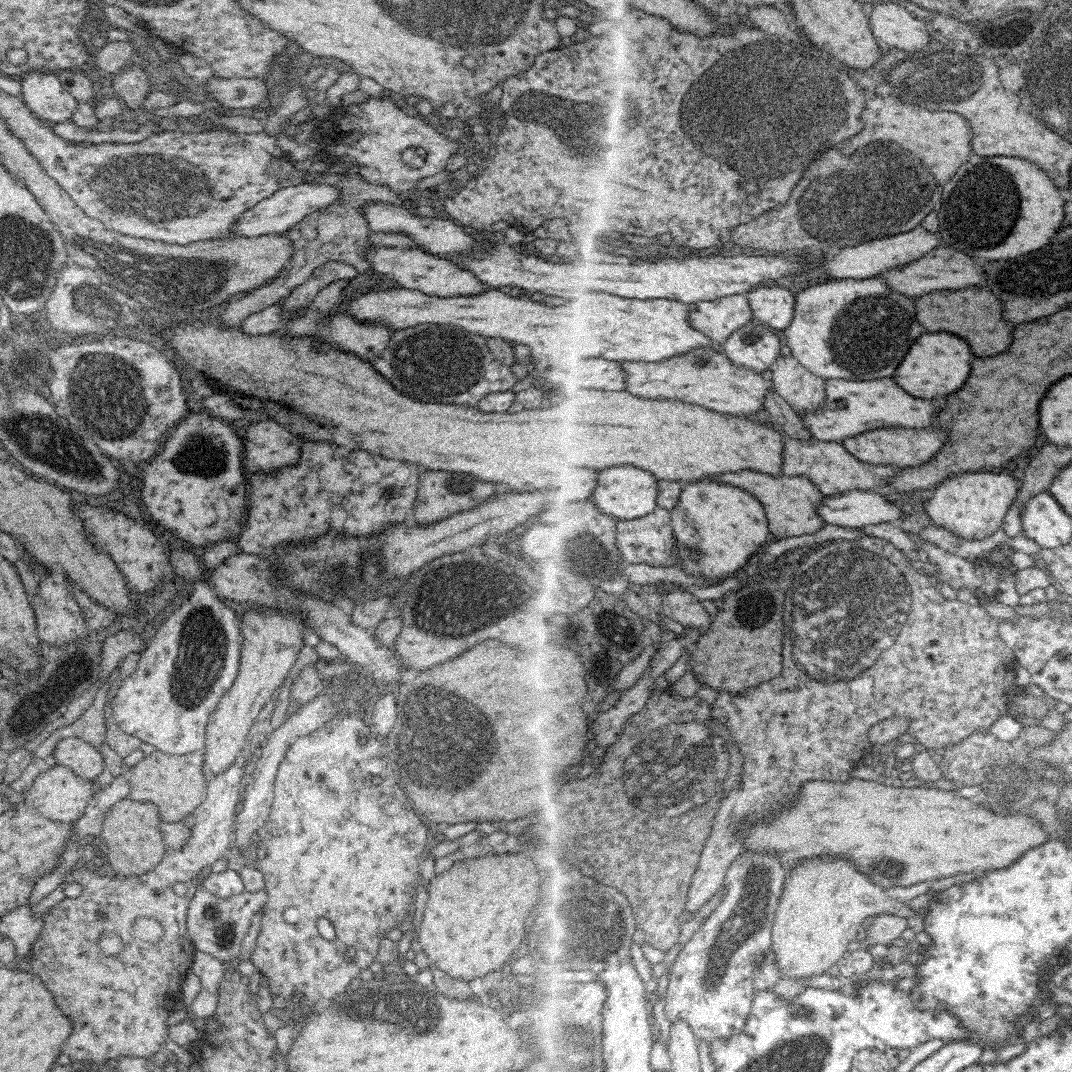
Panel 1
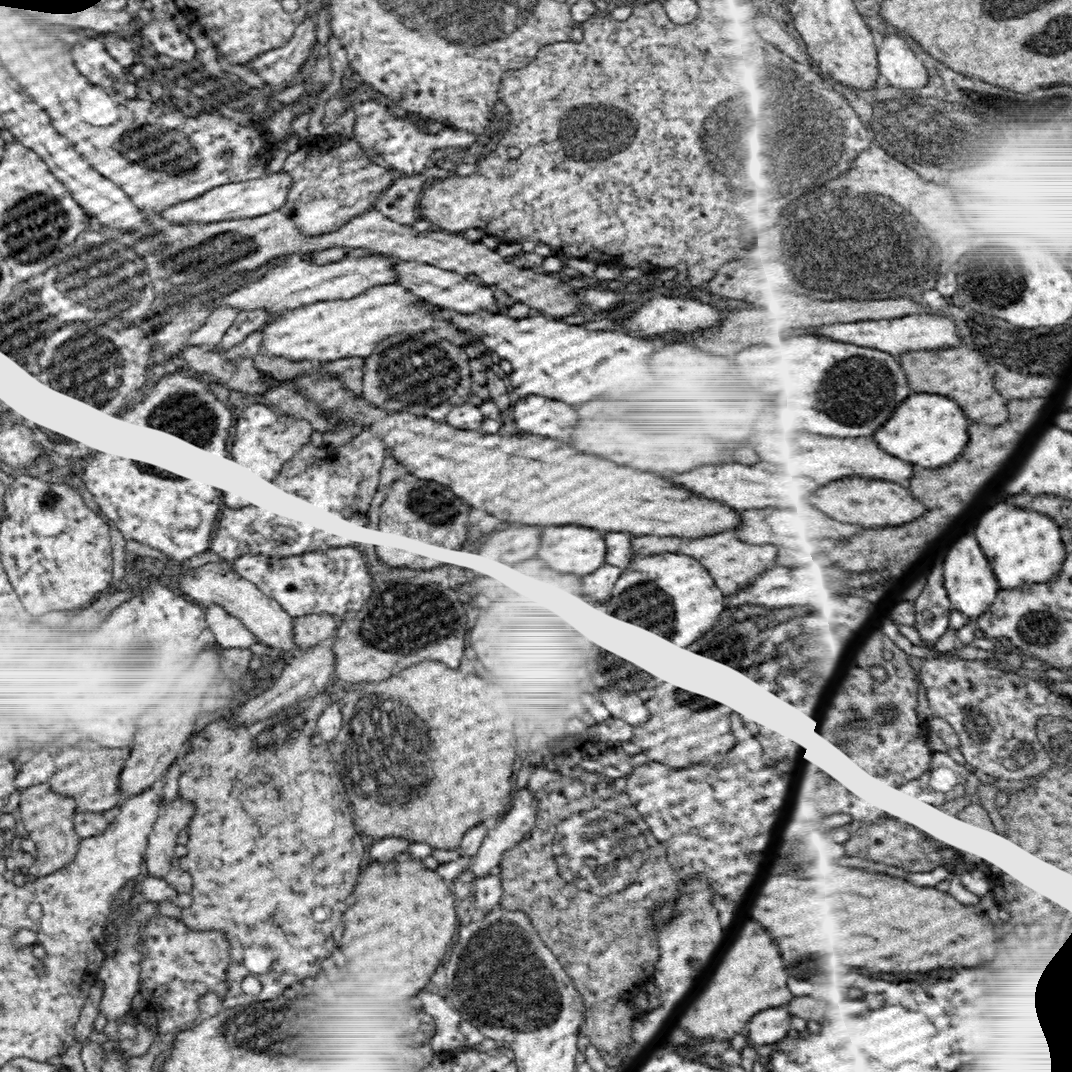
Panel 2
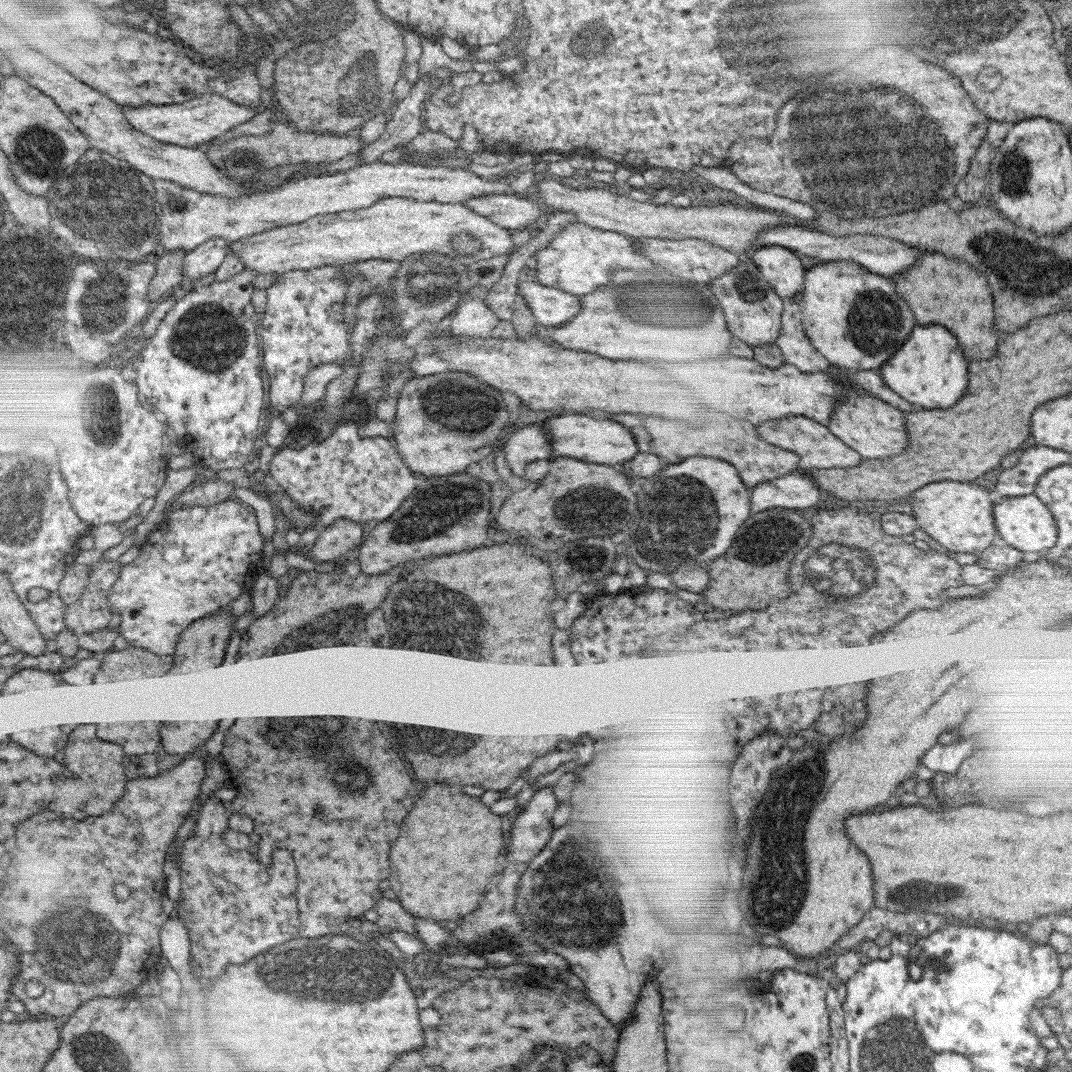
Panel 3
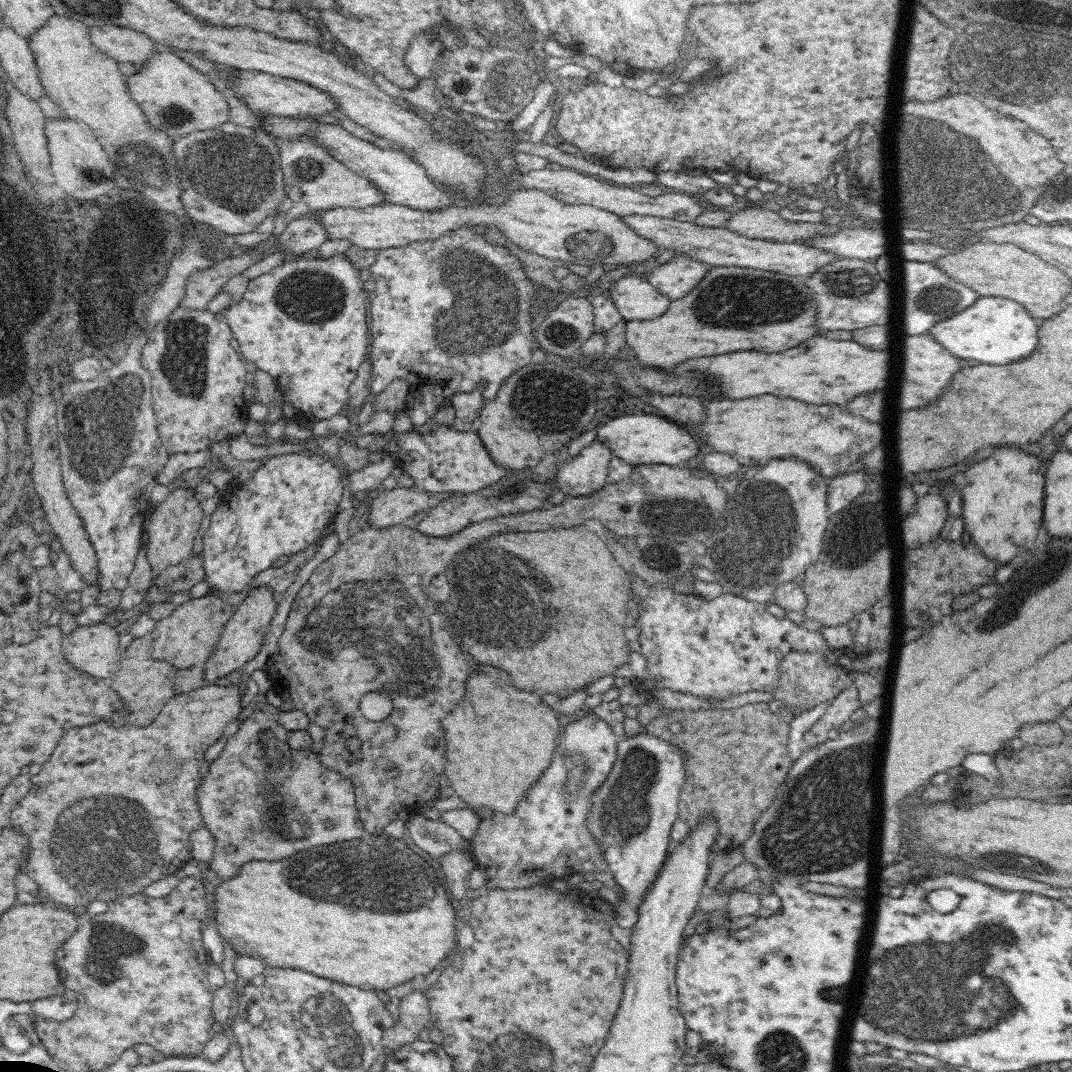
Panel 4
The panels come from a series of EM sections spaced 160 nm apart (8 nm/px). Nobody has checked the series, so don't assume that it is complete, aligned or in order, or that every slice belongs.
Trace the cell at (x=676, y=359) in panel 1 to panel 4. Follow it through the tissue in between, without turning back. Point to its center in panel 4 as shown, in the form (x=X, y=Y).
(x=734, y=309)

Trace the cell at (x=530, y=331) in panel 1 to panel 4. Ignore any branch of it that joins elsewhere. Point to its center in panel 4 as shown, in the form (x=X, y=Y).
(x=675, y=277)

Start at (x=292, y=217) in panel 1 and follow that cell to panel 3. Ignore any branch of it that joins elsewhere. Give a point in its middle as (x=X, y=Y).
(x=191, y=124)

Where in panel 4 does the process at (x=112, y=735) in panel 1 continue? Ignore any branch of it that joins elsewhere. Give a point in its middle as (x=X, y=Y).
(x=174, y=528)

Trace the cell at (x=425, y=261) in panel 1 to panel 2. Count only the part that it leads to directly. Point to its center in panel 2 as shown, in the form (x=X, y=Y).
(x=452, y=291)

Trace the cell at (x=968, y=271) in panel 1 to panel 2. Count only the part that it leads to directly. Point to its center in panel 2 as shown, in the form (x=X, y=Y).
(x=894, y=336)

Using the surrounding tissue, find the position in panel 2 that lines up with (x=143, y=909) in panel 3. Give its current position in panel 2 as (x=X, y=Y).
(x=69, y=970)

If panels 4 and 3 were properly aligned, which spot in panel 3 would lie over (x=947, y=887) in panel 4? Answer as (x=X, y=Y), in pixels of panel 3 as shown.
(x=918, y=934)

